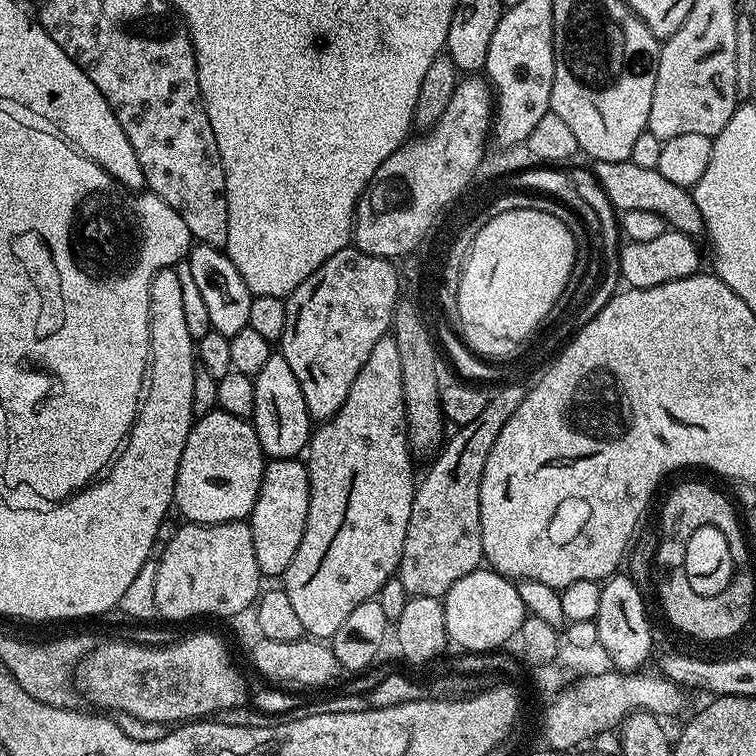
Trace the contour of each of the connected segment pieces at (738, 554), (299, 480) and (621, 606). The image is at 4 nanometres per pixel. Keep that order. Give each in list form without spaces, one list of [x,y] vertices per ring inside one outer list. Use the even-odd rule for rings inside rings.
[[[688,480],[685,484],[680,484],[664,500],[664,509],[660,512],[659,535],[662,537],[663,547],[683,549],[685,542],[702,526],[714,526],[726,534],[726,542],[730,542],[730,550],[734,554],[737,565],[744,564],[748,560],[749,541],[746,539],[745,525],[734,507],[733,501],[716,488],[711,488],[708,484],[699,484],[696,480]],[[732,506],[734,509],[732,509]],[[737,514],[737,517],[736,517]]]
[[[269,459],[265,463],[262,486],[250,517],[254,558],[258,558],[261,577],[283,577],[290,562],[294,562],[294,554],[298,554],[298,542],[302,542],[302,534],[306,530],[309,502],[308,465],[303,459]]]
[[[613,574],[603,581],[600,593],[602,602],[598,602],[598,614],[595,624],[597,626],[597,638],[599,647],[604,647],[606,655],[612,659],[611,667],[622,672],[634,672],[645,667],[648,655],[652,652],[652,624],[648,621],[648,612],[644,609],[644,592],[636,585],[630,575]]]

